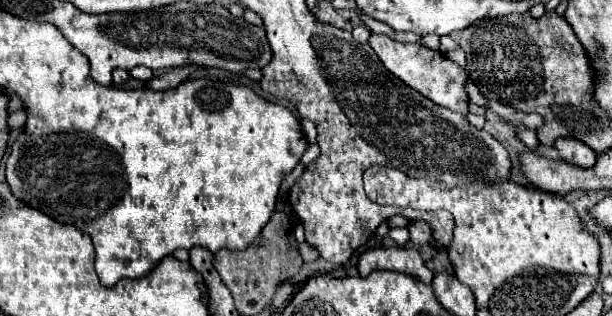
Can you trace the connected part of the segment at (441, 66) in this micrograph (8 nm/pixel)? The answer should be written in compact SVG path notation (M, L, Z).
M372 34L370 46L374 48L374 52L382 60L382 64L394 76L398 76L404 84L408 84L410 88L414 88L416 92L420 92L422 96L426 96L428 100L432 100L438 106L450 108L462 116L468 114L468 102L470 102L468 92L466 92L468 74L462 66L458 66L456 62L446 58L442 52L428 50L418 44L400 44L400 42L390 40L388 36L378 36L378 34Z

